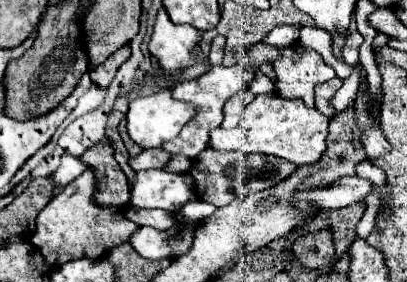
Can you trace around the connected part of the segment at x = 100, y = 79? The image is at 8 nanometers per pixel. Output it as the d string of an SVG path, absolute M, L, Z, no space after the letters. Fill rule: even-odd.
M129 44L121 46L121 48L119 48L115 54L111 54L103 64L99 64L99 66L95 66L95 68L89 70L91 80L93 80L97 86L109 86L111 80L115 78L117 70L119 70L119 66L121 66L129 56L131 56L131 46L129 46Z

